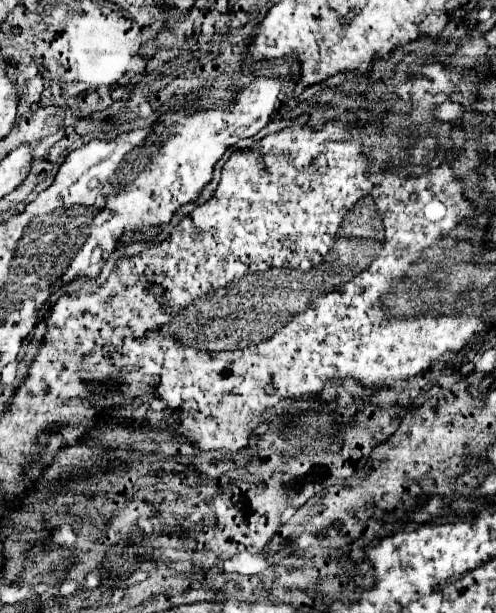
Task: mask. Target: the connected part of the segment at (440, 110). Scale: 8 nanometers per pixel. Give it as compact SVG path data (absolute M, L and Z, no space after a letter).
M445 102L435 108L435 116L437 116L437 120L459 120L463 116L463 108L459 104Z

